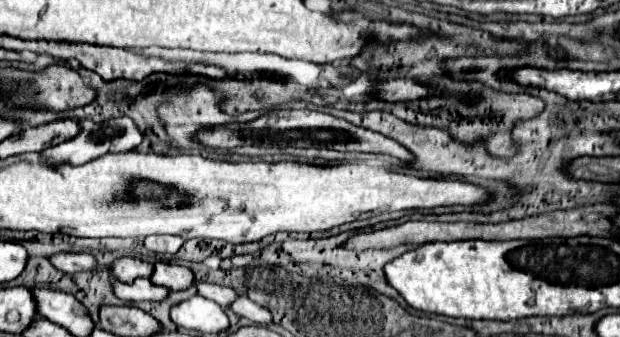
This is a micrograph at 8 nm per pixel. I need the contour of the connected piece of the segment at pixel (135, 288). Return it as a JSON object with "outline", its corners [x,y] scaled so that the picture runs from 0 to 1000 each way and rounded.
{"outline":[[[190,828],[181,834],[181,864],[190,887],[223,899],[223,893],[258,893],[271,875],[271,858],[258,858],[245,846],[242,828],[216,828],[213,840],[197,840]]]}

